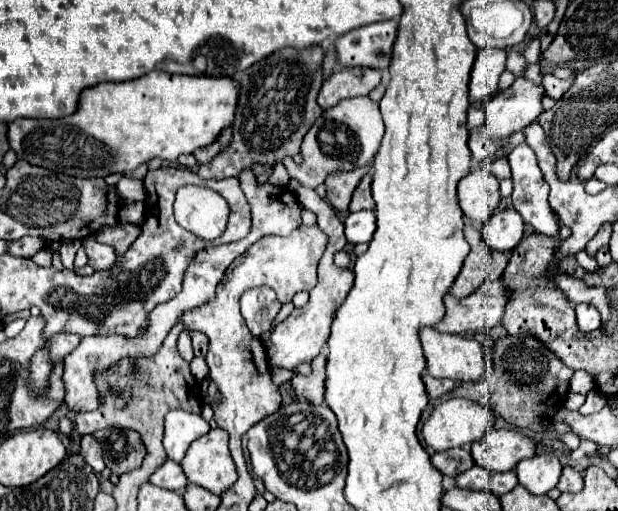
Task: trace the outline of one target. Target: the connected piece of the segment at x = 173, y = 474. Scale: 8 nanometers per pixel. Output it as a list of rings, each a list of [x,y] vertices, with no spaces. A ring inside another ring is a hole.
[[[169,459],[151,475],[151,483],[157,487],[163,487],[163,489],[171,489],[175,493],[183,493],[185,487],[189,485],[181,465],[173,463]]]

